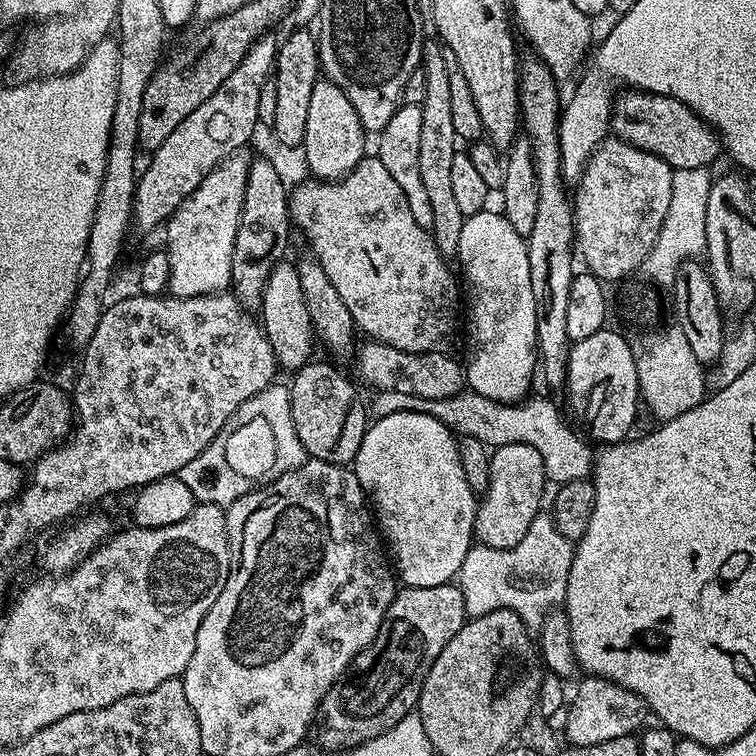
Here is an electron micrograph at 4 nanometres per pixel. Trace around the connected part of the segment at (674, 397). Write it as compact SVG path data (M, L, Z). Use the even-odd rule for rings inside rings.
M677 326L660 328L657 332L648 332L637 340L631 341L632 353L636 359L640 395L643 403L648 403L656 422L673 420L678 414L686 414L686 410L694 410L704 401L705 365L691 353L690 345L686 342L686 334Z

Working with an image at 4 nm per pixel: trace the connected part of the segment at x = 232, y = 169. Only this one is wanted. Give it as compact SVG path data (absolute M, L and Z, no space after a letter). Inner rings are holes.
M241 150L232 153L194 190L194 194L187 196L178 205L175 212L168 217L168 245L166 251L170 262L170 278L168 279L168 292L173 296L215 296L218 292L229 291L232 282L232 255L234 254L234 238L238 230L238 218L242 214L242 202L246 190L246 178L250 156L247 151Z

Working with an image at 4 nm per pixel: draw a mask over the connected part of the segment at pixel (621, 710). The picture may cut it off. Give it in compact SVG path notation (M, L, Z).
M585 675L583 679L584 682L579 686L572 704L569 705L567 722L562 731L569 745L588 747L602 744L614 738L639 733L649 723L648 704L623 683L589 675Z

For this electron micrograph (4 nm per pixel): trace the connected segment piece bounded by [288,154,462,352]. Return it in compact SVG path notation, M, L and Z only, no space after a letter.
M365 155L364 159L358 162L358 166L354 166L354 170L347 172L341 180L308 178L305 184L298 185L296 189L293 187L288 197L288 215L291 223L295 227L297 224L304 231L304 236L308 239L309 246L312 247L311 255L321 264L327 277L333 282L335 289L338 290L339 297L342 298L353 316L355 327L363 335L365 332L365 337L381 340L382 343L394 346L403 352L436 352L436 344L440 344L440 340L444 340L444 336L448 336L448 332L458 332L456 315L459 312L461 315L462 312L461 285L458 280L458 285L456 285L456 280L452 277L451 270L448 269L449 261L438 252L431 231L423 228L418 222L414 222L414 214L410 211L410 206L406 202L406 194L402 194L402 186L398 186L398 182L394 182L390 170L386 170L386 166L382 166L382 162L375 155Z

